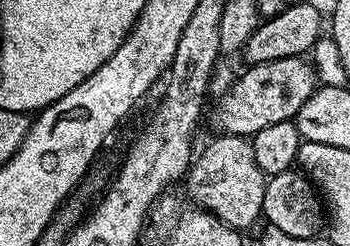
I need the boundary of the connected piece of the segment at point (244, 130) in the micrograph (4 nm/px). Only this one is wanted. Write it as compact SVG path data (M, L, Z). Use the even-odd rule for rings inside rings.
M305 57L268 60L268 64L247 65L242 74L232 84L226 94L217 99L214 111L209 111L208 120L222 134L239 134L241 138L250 138L272 124L280 124L297 119L304 100L312 96L320 85L320 79L314 75L312 67Z

